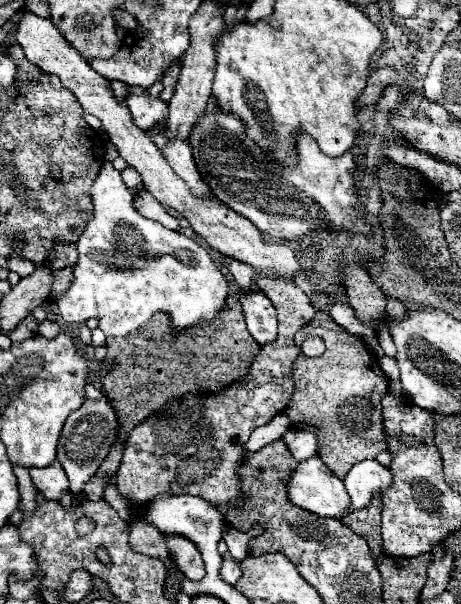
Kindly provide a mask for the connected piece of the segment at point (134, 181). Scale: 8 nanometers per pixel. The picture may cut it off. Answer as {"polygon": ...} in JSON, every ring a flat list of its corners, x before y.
{"polygon":[[128,166,126,170,122,170,122,178,124,178,124,184,128,186,128,188,138,188,140,186,140,174,132,168,132,166]]}

